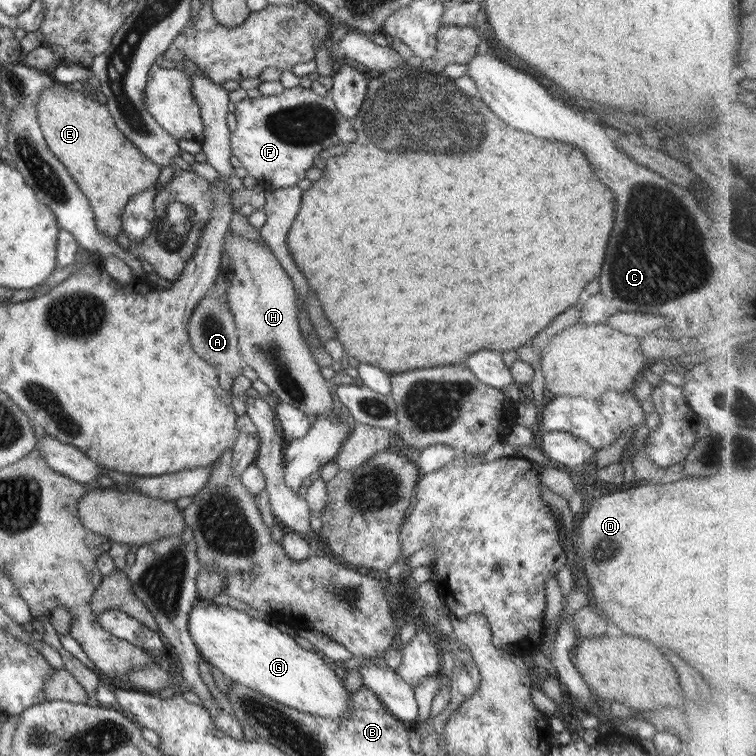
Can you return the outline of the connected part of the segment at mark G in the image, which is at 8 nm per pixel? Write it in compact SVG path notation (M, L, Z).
M199 600L189 612L188 632L194 645L198 646L204 661L215 666L230 681L250 688L260 695L268 696L285 706L296 708L300 712L308 712L308 714L334 721L350 716L350 701L354 693L350 693L344 687L344 679L324 664L324 658L315 654L314 651L304 650L295 642L294 637L281 632L275 626L274 620L271 622L257 620L236 608Z

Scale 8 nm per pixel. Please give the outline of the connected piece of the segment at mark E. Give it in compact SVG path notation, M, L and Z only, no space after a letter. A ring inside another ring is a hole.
M54 81L50 88L41 92L37 102L37 119L48 148L54 153L56 159L68 168L70 176L78 184L80 191L88 197L88 203L94 212L96 229L102 235L115 240L122 231L121 216L128 202L136 194L153 188L157 184L161 170L124 136L106 105L90 98L87 91L74 91L66 86L68 84Z

